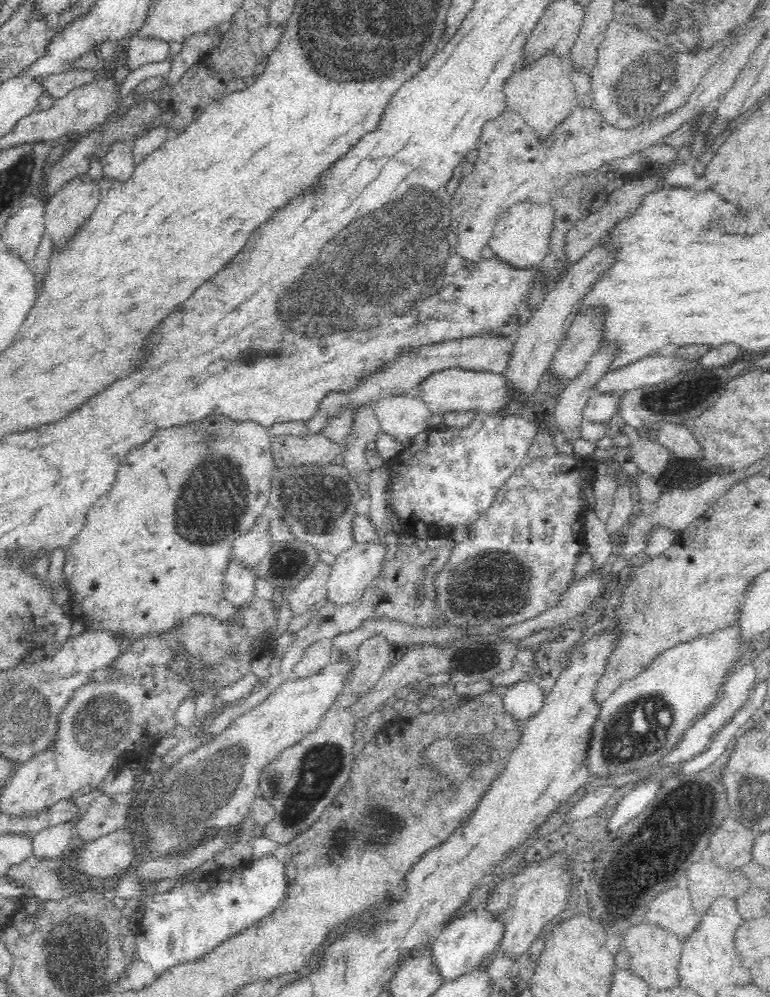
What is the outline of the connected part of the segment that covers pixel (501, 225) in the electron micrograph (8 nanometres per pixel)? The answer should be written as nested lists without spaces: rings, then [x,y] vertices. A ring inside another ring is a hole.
[[[518,202],[508,208],[500,216],[500,220],[494,226],[494,232],[488,240],[490,250],[494,252],[494,258],[506,263],[506,265],[526,271],[532,264],[540,264],[544,256],[548,254],[548,234],[552,230],[554,222],[554,208],[550,204],[536,204],[536,202]]]

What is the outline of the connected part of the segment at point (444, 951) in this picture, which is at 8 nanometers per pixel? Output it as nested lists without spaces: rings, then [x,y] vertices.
[[[485,910],[469,911],[460,917],[455,916],[430,942],[431,961],[443,981],[454,980],[479,967],[488,954],[496,953],[502,935],[503,924]]]

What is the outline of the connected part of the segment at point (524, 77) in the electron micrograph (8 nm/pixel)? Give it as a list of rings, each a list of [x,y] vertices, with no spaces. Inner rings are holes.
[[[548,54],[540,60],[525,66],[520,64],[517,70],[508,78],[508,86],[504,88],[508,108],[516,111],[524,120],[534,128],[536,134],[548,135],[554,133],[557,127],[565,122],[570,112],[577,106],[575,86],[571,81],[569,72],[565,70],[564,57]]]

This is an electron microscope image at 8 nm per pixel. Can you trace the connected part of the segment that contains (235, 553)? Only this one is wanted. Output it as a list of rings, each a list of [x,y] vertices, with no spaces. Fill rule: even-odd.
[[[268,510],[265,515],[261,515],[248,535],[241,535],[233,542],[230,560],[236,560],[238,564],[243,564],[244,568],[258,571],[260,561],[271,547],[268,524],[272,514],[274,513]]]

